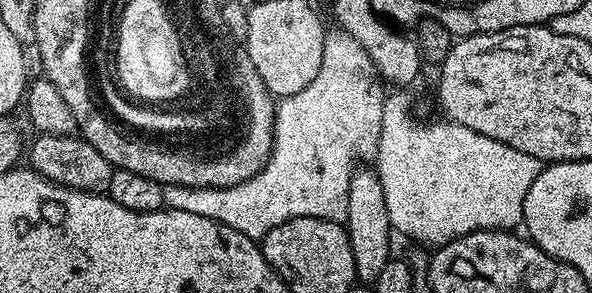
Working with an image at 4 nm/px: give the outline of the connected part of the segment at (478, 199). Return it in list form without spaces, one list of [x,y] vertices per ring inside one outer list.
[[[394,90],[387,95],[384,102],[384,118],[380,122],[380,142],[378,143],[378,154],[376,157],[376,171],[380,178],[380,186],[384,186],[384,202],[388,205],[388,218],[390,219],[390,227],[395,233],[398,232],[402,236],[407,236],[410,240],[415,240],[418,246],[426,246],[422,244],[434,244],[433,246],[441,246],[452,242],[456,238],[460,238],[464,234],[472,234],[473,232],[485,232],[487,230],[514,230],[522,224],[522,207],[524,206],[524,198],[528,198],[528,190],[532,187],[532,182],[536,182],[536,178],[542,172],[544,167],[543,161],[532,158],[532,154],[524,154],[524,150],[516,150],[512,146],[508,146],[504,142],[496,142],[496,138],[488,138],[484,134],[476,134],[476,130],[468,130],[468,126],[460,126],[459,124],[452,124],[449,122],[441,122],[442,124],[421,124],[420,121],[414,117],[414,96],[410,90]]]

